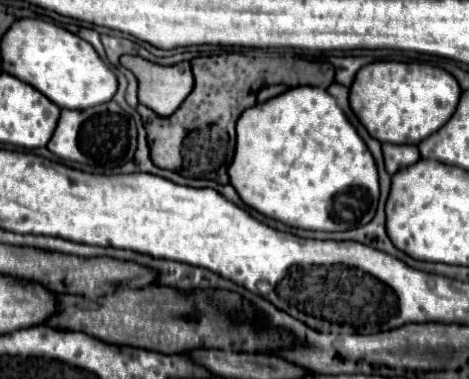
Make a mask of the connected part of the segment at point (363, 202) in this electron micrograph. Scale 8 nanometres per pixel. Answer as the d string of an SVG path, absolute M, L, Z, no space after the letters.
M295 87L295 89L287 89L285 93L265 101L265 103L257 103L255 107L249 107L241 113L239 121L237 121L237 147L235 147L235 157L233 163L229 167L229 177L231 177L231 185L237 189L239 197L243 199L245 205L257 209L259 213L283 221L289 227L299 227L299 229L311 229L311 231L347 231L347 229L357 229L361 225L367 225L377 211L377 201L379 201L379 175L377 175L377 167L373 161L373 155L369 153L367 145L363 143L363 139L359 137L359 133L355 131L355 127L347 121L343 109L337 105L337 101L321 87Z

